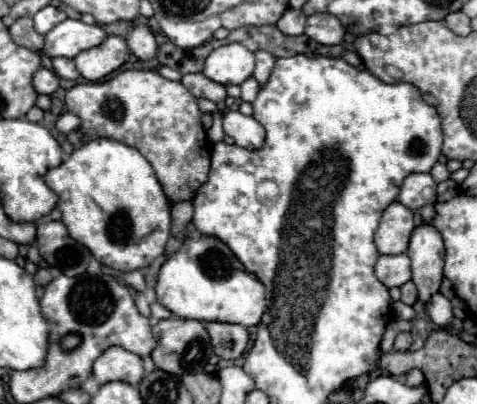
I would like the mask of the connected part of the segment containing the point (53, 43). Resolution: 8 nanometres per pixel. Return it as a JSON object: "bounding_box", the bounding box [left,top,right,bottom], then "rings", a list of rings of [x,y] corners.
{"bounding_box":[44,18,108,58],"rings":[[[66,18],[46,34],[44,54],[74,58],[78,52],[94,48],[106,40],[108,32],[98,24],[84,24],[82,20]]]}

